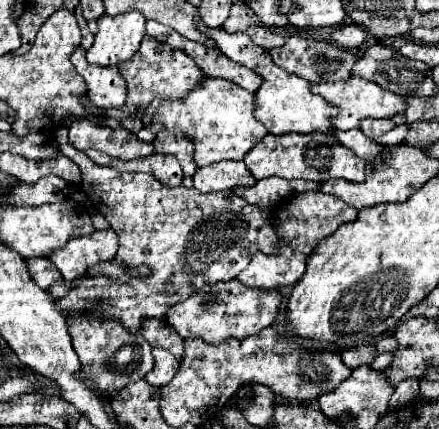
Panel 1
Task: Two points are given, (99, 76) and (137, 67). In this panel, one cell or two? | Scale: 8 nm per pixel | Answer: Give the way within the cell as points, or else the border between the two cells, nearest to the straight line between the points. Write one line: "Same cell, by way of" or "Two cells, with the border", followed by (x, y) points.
Two cells, with the border (102, 109), (122, 109), (127, 104), (128, 85), (126, 84), (125, 78), (122, 76), (121, 71), (119, 71), (119, 66)

